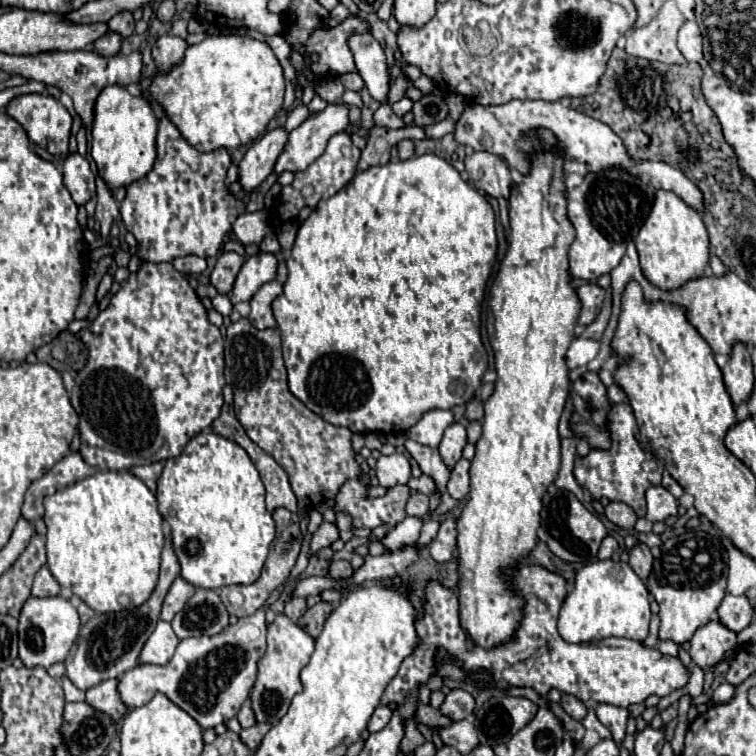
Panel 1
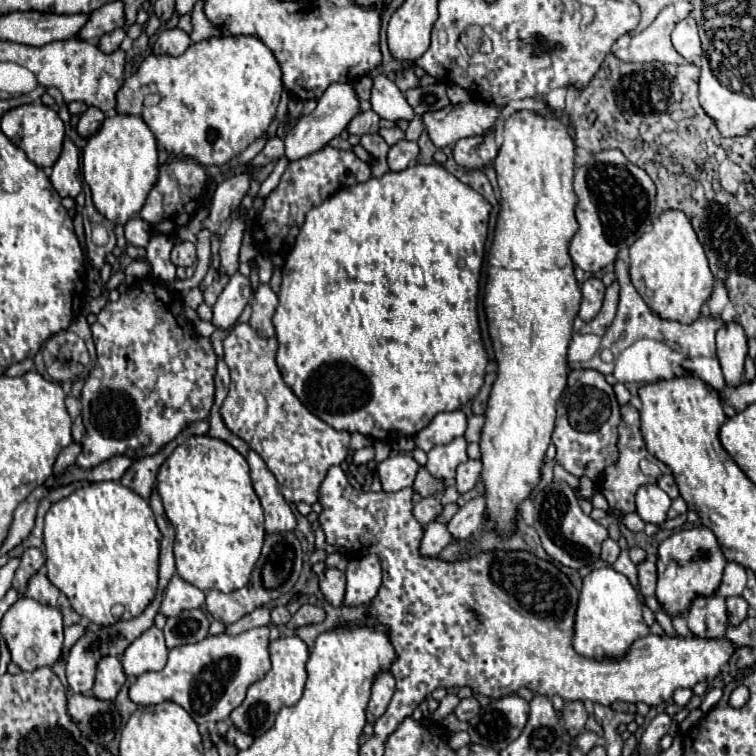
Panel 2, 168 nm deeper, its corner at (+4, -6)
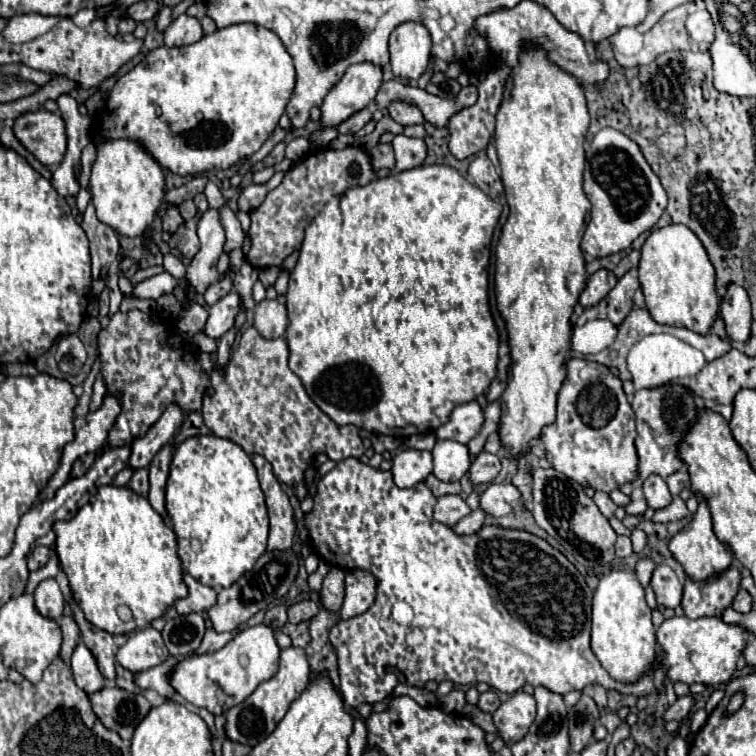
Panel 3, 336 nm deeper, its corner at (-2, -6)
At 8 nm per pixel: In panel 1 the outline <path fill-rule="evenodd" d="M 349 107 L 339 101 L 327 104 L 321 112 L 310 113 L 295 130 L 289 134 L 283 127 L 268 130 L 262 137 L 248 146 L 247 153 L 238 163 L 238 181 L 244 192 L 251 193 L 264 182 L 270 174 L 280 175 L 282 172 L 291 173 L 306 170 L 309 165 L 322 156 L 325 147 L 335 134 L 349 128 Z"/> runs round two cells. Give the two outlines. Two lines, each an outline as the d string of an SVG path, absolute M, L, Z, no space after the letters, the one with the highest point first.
M341 101L327 104L321 112L310 113L295 130L289 132L287 143L275 162L274 173L280 175L285 171L294 173L306 170L313 161L325 152L329 139L339 132L346 131L349 124L349 107Z
M276 127L274 130L266 131L265 134L262 134L262 137L256 139L254 143L248 146L248 149L246 150L247 153L238 163L238 181L244 192L251 193L253 190L258 188L270 174L274 173L275 162L287 143L287 137L288 133L285 128Z

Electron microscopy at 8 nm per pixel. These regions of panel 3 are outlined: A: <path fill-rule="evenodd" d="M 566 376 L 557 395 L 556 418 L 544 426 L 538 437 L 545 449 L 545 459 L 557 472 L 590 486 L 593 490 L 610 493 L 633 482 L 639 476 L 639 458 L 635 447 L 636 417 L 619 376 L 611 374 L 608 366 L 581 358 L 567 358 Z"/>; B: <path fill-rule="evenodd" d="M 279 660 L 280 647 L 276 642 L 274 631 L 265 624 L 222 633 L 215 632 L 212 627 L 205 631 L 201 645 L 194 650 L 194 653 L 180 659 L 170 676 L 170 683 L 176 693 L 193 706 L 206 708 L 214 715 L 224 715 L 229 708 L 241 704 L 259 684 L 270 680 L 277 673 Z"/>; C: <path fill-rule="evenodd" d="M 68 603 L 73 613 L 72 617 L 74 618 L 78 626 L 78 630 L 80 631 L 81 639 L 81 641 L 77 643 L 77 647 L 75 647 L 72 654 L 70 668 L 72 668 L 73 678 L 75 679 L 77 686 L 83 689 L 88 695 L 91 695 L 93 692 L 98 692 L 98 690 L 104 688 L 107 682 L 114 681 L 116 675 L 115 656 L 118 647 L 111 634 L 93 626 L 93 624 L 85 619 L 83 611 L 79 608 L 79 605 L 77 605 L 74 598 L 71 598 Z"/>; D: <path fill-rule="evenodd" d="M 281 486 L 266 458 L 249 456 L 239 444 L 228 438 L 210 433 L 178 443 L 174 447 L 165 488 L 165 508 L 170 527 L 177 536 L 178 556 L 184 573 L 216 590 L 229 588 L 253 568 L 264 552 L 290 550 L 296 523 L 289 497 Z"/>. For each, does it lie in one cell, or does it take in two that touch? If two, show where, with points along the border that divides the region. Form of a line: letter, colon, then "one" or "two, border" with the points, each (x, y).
A: one
B: two, border (239, 630), (219, 649), (208, 653), (194, 653)
C: two, border (81, 639), (96, 660), (98, 670), (107, 681)
D: two, border (252, 457), (251, 460), (260, 489), (265, 498), (267, 518), (269, 520), (267, 550)

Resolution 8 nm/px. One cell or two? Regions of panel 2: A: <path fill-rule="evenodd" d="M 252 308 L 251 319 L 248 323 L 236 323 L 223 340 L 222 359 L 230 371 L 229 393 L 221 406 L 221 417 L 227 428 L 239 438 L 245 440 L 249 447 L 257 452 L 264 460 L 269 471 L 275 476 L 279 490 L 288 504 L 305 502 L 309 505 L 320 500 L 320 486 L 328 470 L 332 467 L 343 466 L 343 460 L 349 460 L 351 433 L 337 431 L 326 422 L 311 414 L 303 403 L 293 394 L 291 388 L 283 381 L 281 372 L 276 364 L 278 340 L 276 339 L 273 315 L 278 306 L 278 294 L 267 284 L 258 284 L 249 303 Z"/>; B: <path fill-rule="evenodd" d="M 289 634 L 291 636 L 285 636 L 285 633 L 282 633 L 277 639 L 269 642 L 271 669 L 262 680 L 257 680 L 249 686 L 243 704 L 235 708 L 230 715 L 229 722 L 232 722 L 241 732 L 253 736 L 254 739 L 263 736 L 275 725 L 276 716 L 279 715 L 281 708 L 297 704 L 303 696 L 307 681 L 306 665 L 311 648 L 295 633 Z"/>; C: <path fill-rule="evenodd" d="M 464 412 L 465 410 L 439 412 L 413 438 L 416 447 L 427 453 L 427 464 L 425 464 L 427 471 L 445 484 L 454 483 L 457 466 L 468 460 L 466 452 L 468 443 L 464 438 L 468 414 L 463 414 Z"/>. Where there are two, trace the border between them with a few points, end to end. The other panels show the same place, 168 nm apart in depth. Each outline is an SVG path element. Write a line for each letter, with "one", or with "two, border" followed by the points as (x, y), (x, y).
A: two, border (248, 322), (261, 336), (275, 337)
B: one
C: two, border (463, 437), (458, 435), (448, 442), (436, 444), (427, 453)

